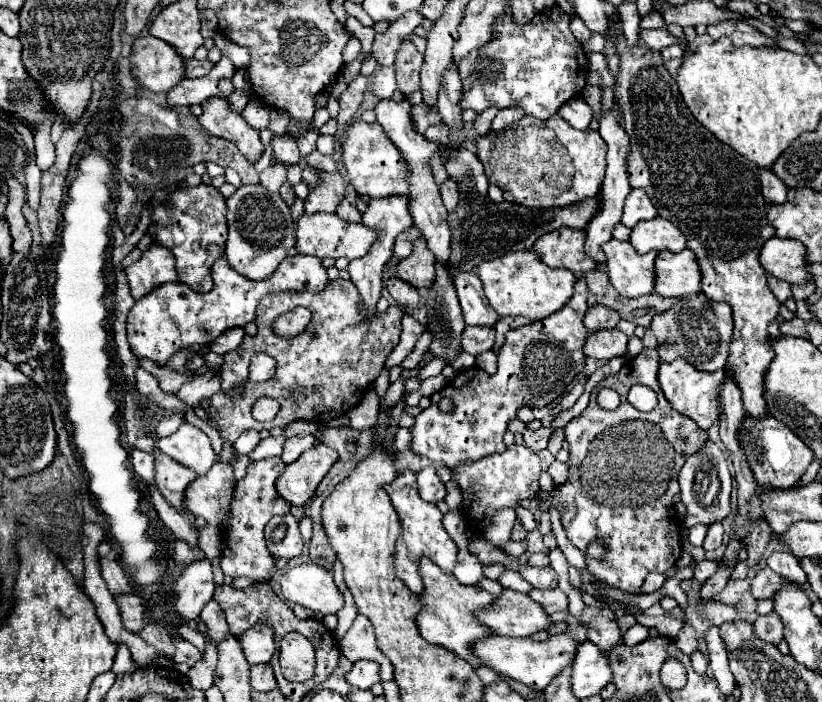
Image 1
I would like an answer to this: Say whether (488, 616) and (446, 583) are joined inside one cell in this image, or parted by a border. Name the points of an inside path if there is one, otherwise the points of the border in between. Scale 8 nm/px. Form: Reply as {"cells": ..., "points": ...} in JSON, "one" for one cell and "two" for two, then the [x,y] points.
{"cells":"two","points":[[491,635],[489,628],[477,622],[474,613],[481,608],[486,608],[493,602],[494,598]]}

